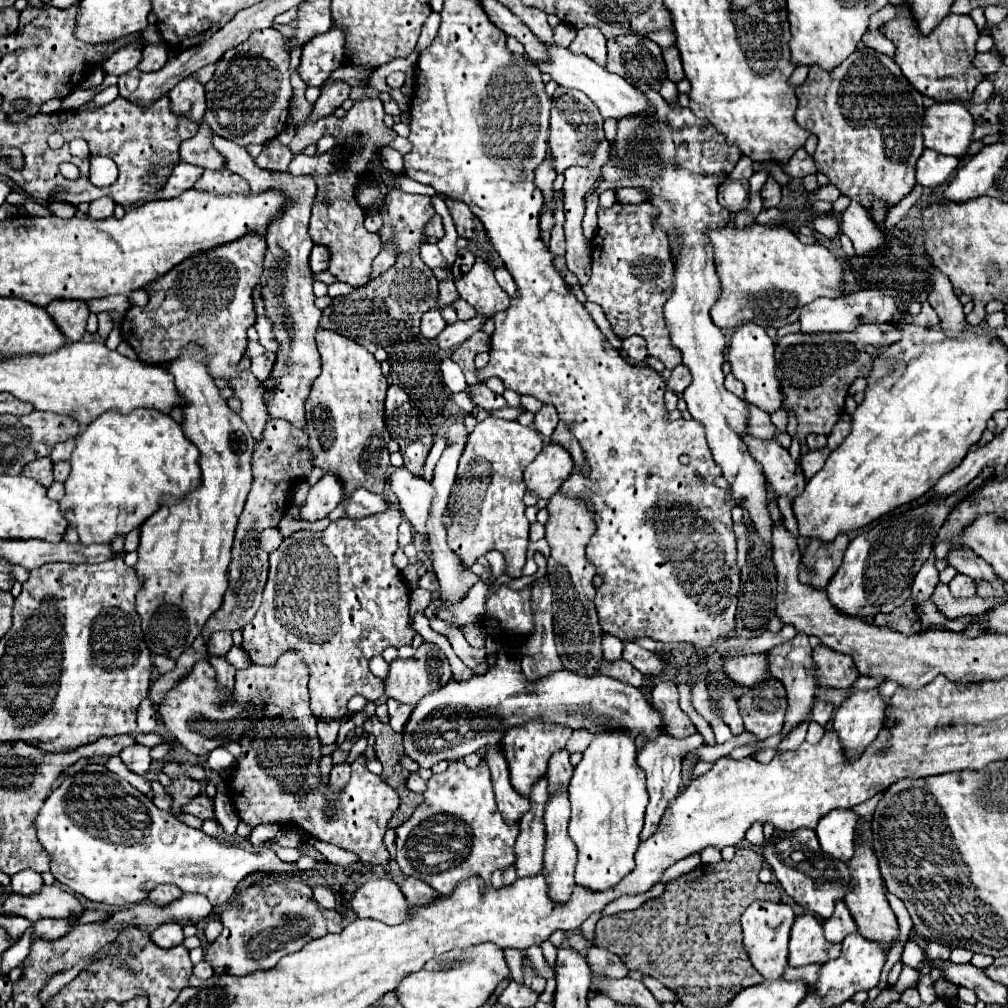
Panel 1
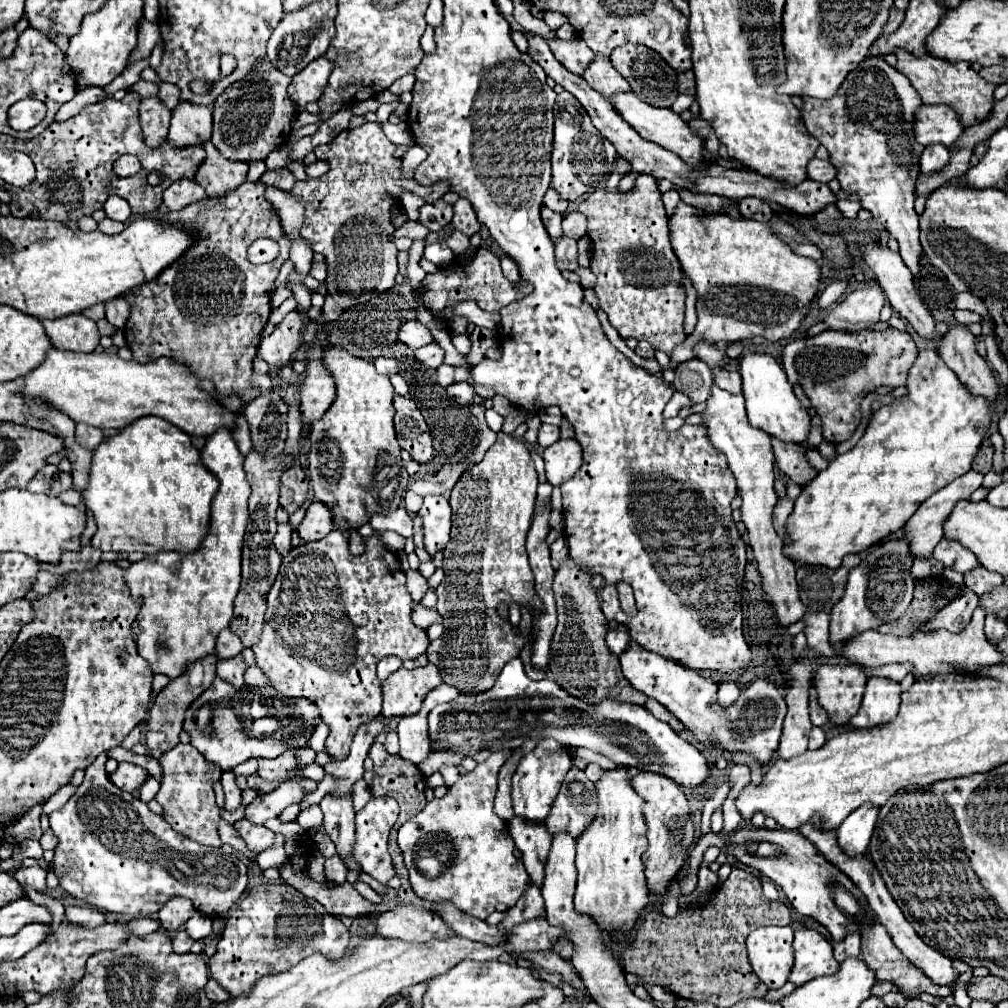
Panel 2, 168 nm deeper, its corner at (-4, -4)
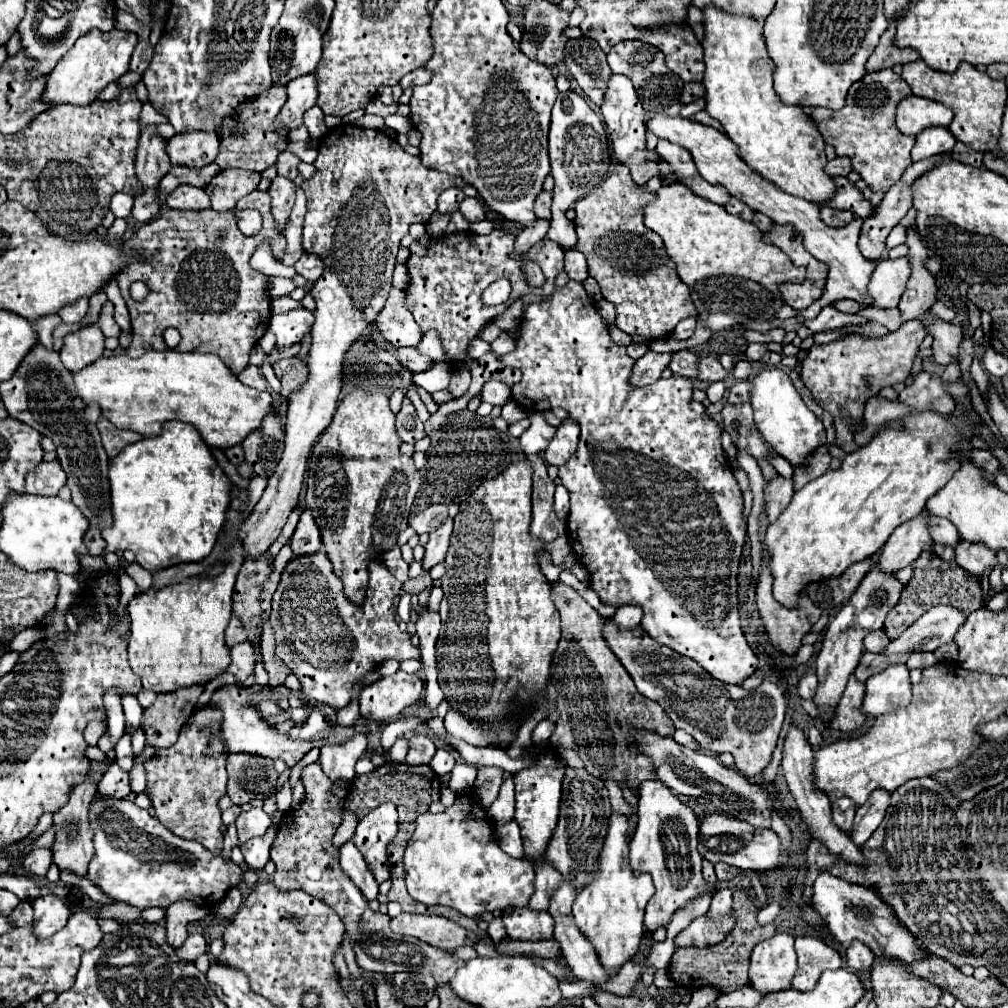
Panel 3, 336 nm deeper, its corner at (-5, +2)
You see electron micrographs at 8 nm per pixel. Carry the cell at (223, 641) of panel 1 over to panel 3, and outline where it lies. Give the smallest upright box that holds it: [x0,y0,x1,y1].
[226,615,248,647]

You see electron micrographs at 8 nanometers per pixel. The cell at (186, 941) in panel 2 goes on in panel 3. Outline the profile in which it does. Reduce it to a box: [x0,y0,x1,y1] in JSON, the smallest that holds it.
[176,933,206,963]

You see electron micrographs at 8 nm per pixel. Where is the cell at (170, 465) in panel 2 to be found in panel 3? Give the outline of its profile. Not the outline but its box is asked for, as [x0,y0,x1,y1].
[102,421,232,571]

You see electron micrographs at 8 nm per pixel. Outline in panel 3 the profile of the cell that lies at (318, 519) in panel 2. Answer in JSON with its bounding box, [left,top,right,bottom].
[290,509,322,557]

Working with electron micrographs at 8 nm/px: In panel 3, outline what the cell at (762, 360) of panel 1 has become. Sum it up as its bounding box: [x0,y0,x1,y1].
[752,367,826,467]

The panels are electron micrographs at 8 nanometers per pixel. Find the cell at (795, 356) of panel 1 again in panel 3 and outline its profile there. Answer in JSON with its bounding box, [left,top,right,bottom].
[800,319,928,453]

